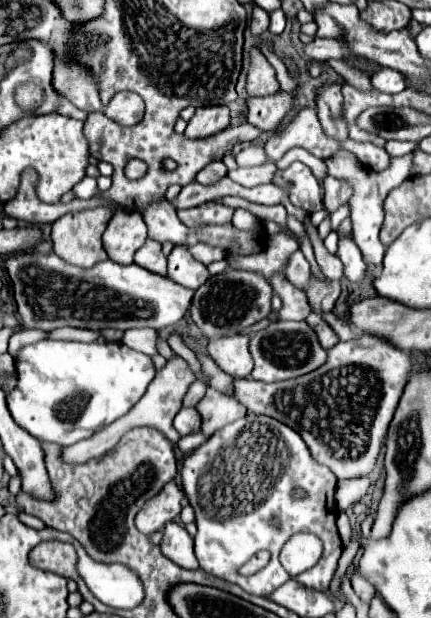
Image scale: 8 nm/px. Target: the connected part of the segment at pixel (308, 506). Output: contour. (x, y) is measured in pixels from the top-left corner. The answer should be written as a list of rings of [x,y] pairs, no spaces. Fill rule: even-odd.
[[[246,414],[212,434],[208,442],[186,456],[182,486],[196,512],[198,534],[194,536],[194,550],[204,572],[238,584],[250,594],[270,596],[270,592],[292,578],[278,560],[282,546],[290,536],[310,532],[322,540],[324,552],[316,566],[294,576],[294,580],[314,590],[328,592],[328,584],[342,554],[342,540],[336,530],[336,476],[330,468],[312,458],[296,430],[270,416]],[[298,488],[304,490],[304,498],[294,498],[294,490]],[[272,516],[280,518],[280,530],[270,528],[268,520]],[[258,550],[270,550],[270,564],[254,576],[240,576],[240,566]]]

